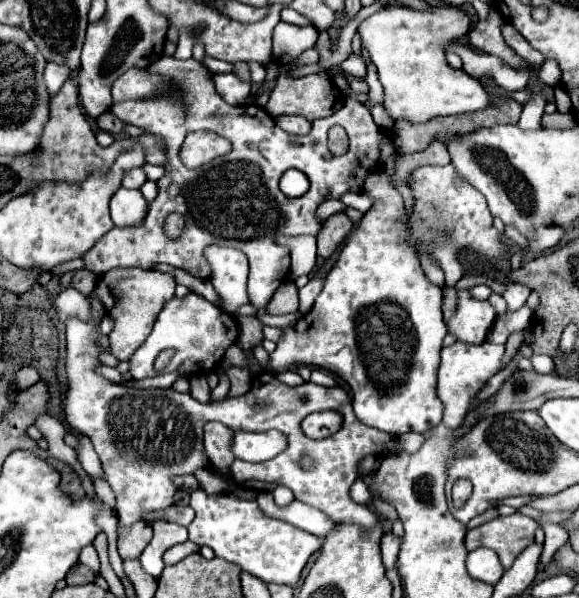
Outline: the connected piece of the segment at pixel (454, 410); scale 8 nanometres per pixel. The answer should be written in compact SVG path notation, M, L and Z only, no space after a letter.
M454 343L442 349L442 363L438 369L438 397L444 403L444 425L450 429L462 427L462 417L466 417L472 397L484 387L484 383L496 375L502 367L504 345L482 343L482 345L464 345Z

